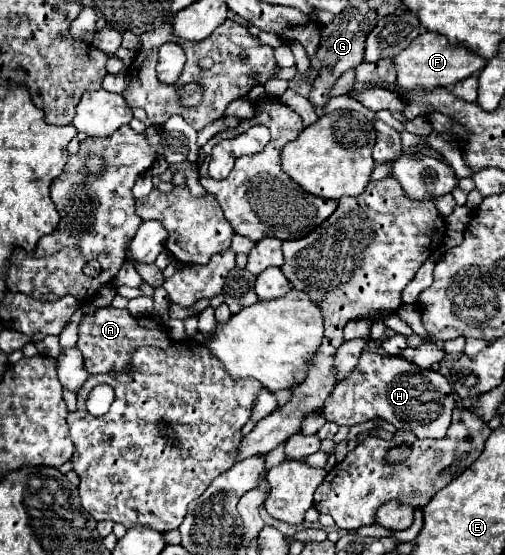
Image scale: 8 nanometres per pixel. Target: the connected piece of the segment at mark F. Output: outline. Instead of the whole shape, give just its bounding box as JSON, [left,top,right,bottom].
[395,31,485,89]

